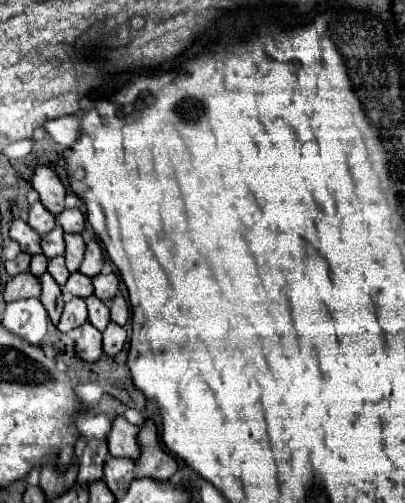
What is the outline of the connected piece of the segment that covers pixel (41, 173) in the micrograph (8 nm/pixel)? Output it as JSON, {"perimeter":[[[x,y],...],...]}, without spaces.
{"perimeter":[[[38,167],[34,177],[32,177],[32,187],[40,193],[40,201],[42,205],[52,213],[52,215],[60,215],[66,207],[64,207],[64,197],[66,197],[66,189],[62,185],[62,181],[58,179],[58,175],[48,169],[48,167]]]}

